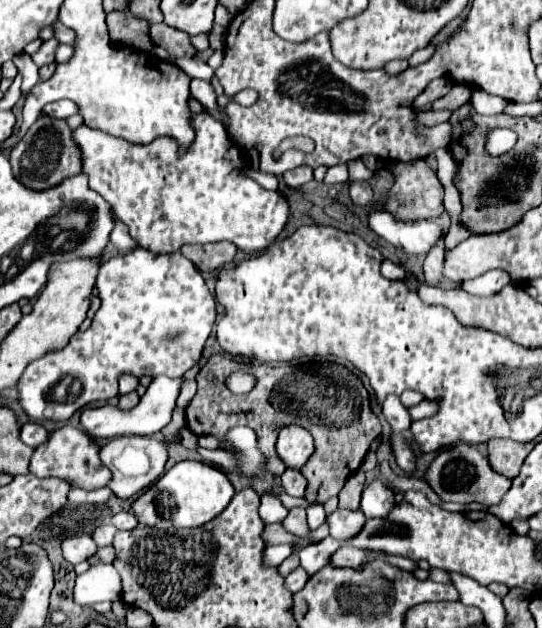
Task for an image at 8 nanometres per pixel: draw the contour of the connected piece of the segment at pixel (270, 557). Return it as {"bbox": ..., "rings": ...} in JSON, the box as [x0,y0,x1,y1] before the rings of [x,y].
{"bbox":[265,546,291,566],"rings":[[[269,546],[265,550],[265,564],[267,566],[279,566],[287,556],[291,556],[289,546]]]}

